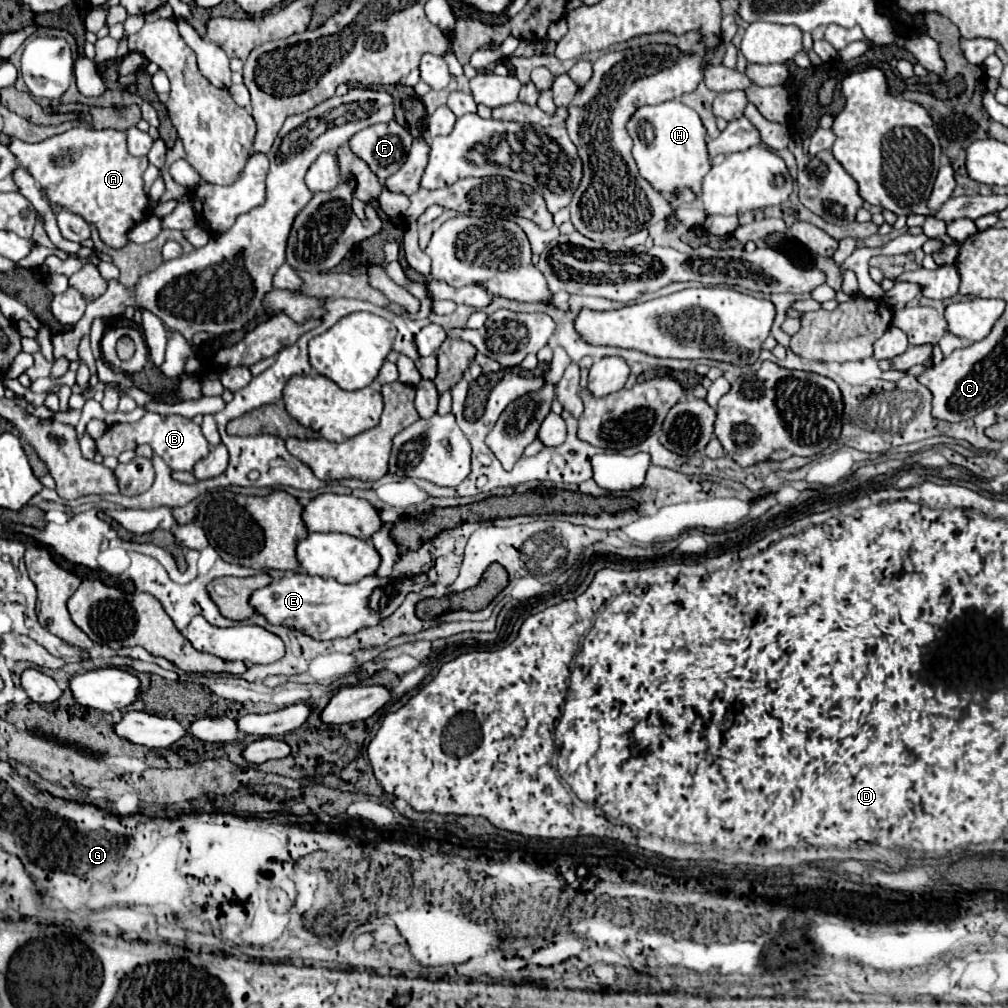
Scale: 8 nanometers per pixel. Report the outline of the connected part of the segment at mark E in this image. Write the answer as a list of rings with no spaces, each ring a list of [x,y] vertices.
[[[307,573],[285,575],[279,581],[251,593],[251,607],[263,615],[273,625],[285,625],[297,629],[317,641],[337,639],[353,635],[355,631],[375,627],[379,621],[387,619],[405,599],[409,591],[419,591],[425,585],[425,575],[405,577],[405,579],[379,579],[377,575],[363,577],[357,583],[343,585],[335,579],[313,577]]]

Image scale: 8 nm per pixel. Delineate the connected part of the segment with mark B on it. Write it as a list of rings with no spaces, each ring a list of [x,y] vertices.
[[[147,413],[135,423],[115,423],[111,425],[101,439],[95,441],[97,453],[103,457],[119,457],[127,449],[135,449],[139,445],[151,445],[155,455],[159,455],[173,471],[193,471],[195,463],[209,455],[209,443],[205,441],[201,427],[195,425],[191,419],[181,415],[159,417],[157,413]]]

